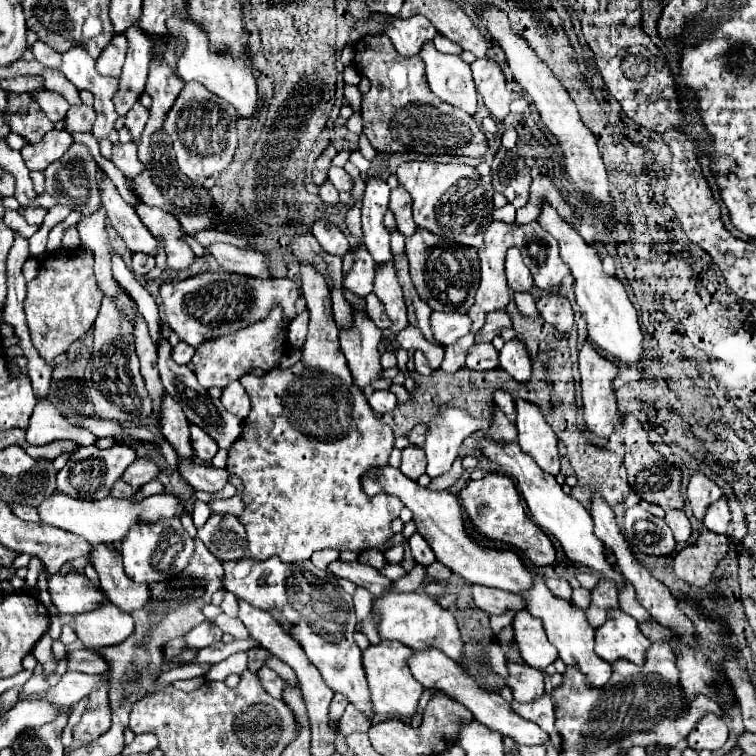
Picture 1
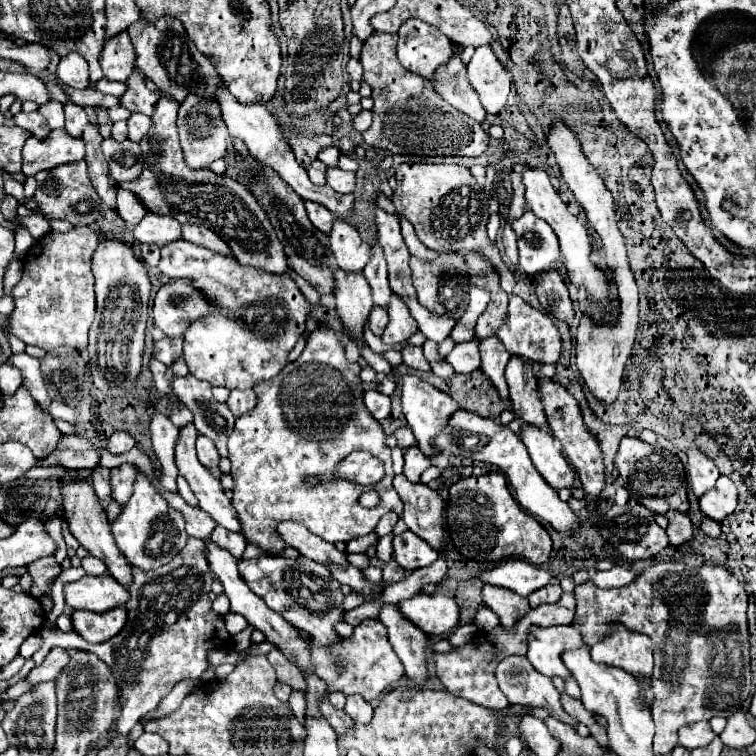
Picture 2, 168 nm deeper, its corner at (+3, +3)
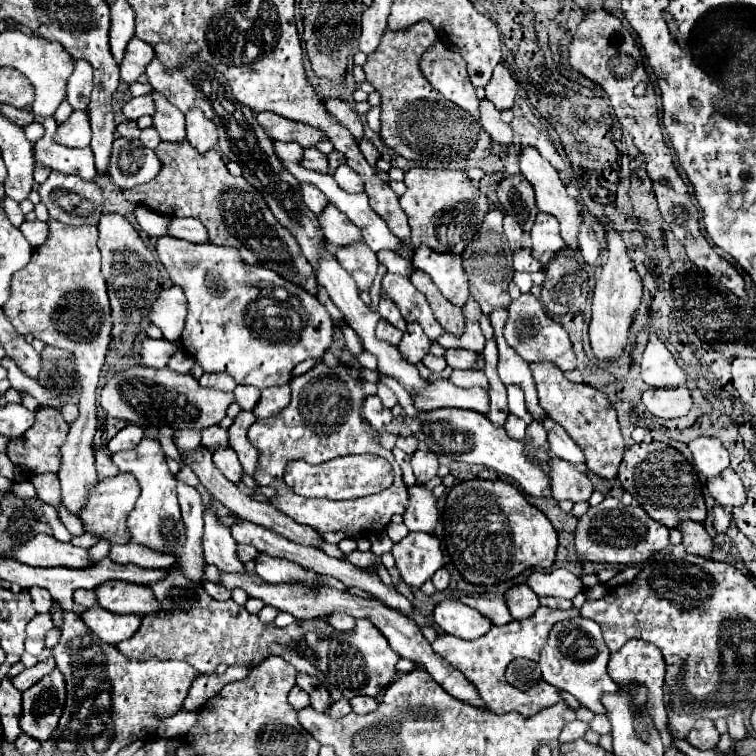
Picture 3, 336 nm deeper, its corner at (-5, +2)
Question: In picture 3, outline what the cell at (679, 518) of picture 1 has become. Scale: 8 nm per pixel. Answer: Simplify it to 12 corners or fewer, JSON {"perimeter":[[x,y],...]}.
{"perimeter":[[683,521],[687,553],[711,557],[713,539],[701,523]]}

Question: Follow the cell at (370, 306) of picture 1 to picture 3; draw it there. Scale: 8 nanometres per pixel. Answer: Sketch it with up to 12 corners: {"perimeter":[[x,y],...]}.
{"perimeter":[[381,319],[375,335],[379,339],[399,345],[403,331],[391,327],[391,323]]}

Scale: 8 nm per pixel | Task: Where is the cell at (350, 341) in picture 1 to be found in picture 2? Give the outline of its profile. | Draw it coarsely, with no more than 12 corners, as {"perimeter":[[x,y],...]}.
{"perimeter":[[335,270],[337,314],[351,340],[363,338],[373,308],[361,272]]}

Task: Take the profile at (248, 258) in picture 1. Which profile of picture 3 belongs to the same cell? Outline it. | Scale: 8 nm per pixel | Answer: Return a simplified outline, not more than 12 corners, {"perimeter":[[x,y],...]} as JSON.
{"perimeter":[[171,217],[167,235],[207,243],[207,229],[193,217]]}

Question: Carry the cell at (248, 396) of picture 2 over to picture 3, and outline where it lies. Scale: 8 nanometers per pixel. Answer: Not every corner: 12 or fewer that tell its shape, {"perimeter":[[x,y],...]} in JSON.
{"perimeter":[[289,385],[263,389],[253,409],[259,419],[277,415],[291,401]]}

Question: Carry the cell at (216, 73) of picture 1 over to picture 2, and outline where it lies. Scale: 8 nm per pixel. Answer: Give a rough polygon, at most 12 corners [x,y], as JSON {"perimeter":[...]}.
{"perimeter":[[219,78],[215,98],[233,140],[271,166],[303,200],[333,214],[353,194],[317,190],[265,104],[243,106]]}

